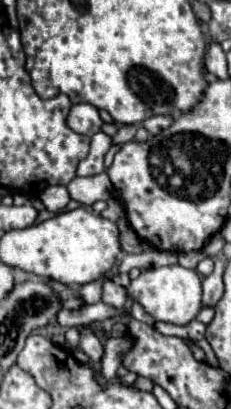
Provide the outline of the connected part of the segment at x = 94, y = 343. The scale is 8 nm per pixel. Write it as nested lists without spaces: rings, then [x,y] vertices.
[[[82,329],[82,337],[80,337],[80,345],[78,345],[88,357],[90,361],[98,363],[104,355],[104,349],[102,349],[102,343],[100,339],[90,331],[90,329]]]

